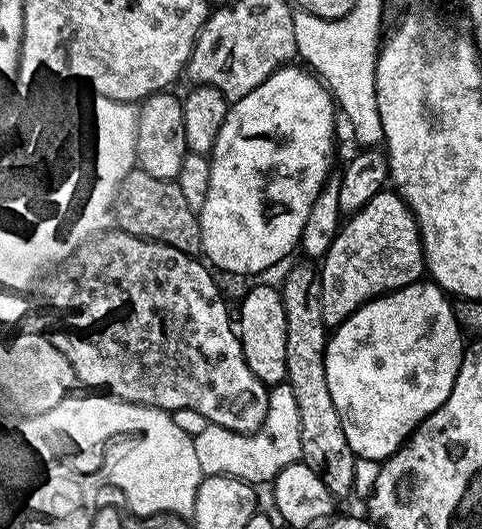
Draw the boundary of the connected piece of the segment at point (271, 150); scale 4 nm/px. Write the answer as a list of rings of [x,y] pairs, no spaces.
[[[295,67],[278,69],[273,75],[269,75],[269,79],[265,79],[265,83],[261,83],[261,87],[249,91],[249,95],[245,95],[240,101],[234,102],[228,108],[227,118],[223,120],[223,126],[217,135],[217,143],[209,154],[211,162],[209,195],[205,199],[205,207],[198,210],[197,216],[199,226],[201,227],[202,252],[204,254],[207,253],[208,258],[206,257],[206,260],[216,270],[224,269],[227,273],[263,273],[266,269],[273,268],[278,261],[285,260],[291,252],[296,252],[297,246],[302,239],[305,221],[309,218],[310,208],[313,207],[318,193],[323,189],[323,185],[332,176],[331,156],[335,153],[335,117],[337,121],[337,106],[331,92],[327,90],[326,85],[319,80],[316,74],[303,67],[299,67],[300,69],[291,68]]]

